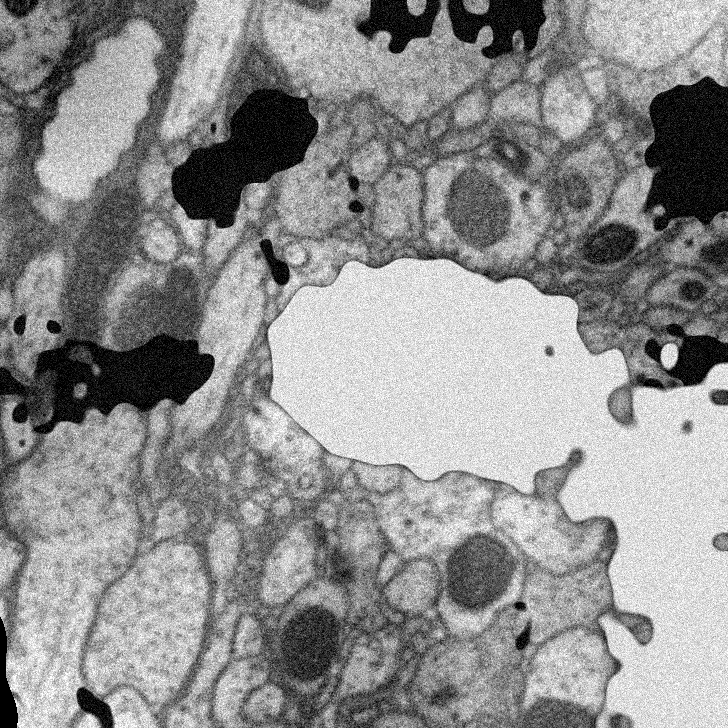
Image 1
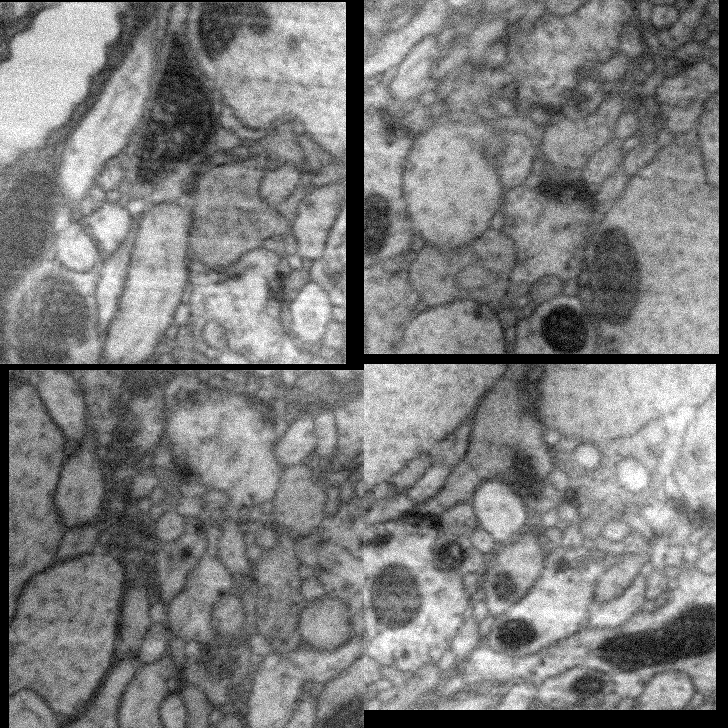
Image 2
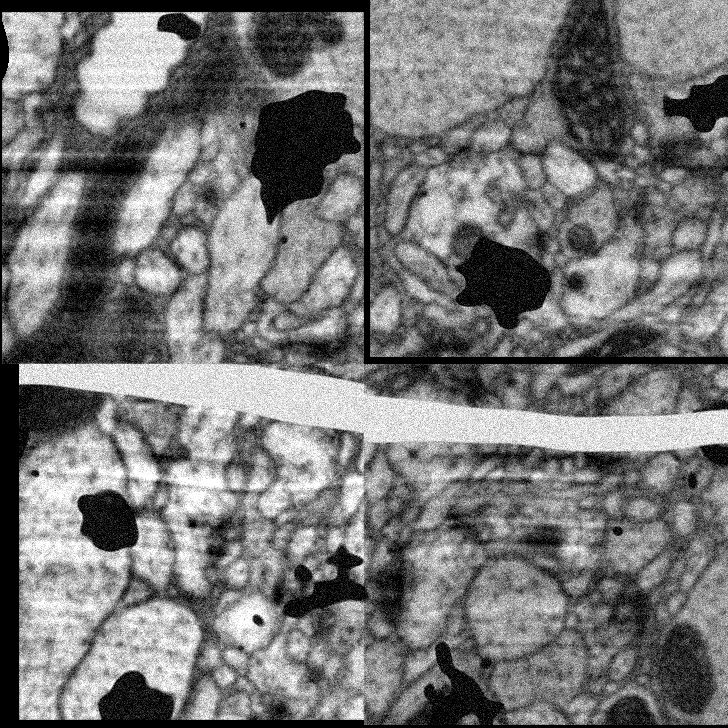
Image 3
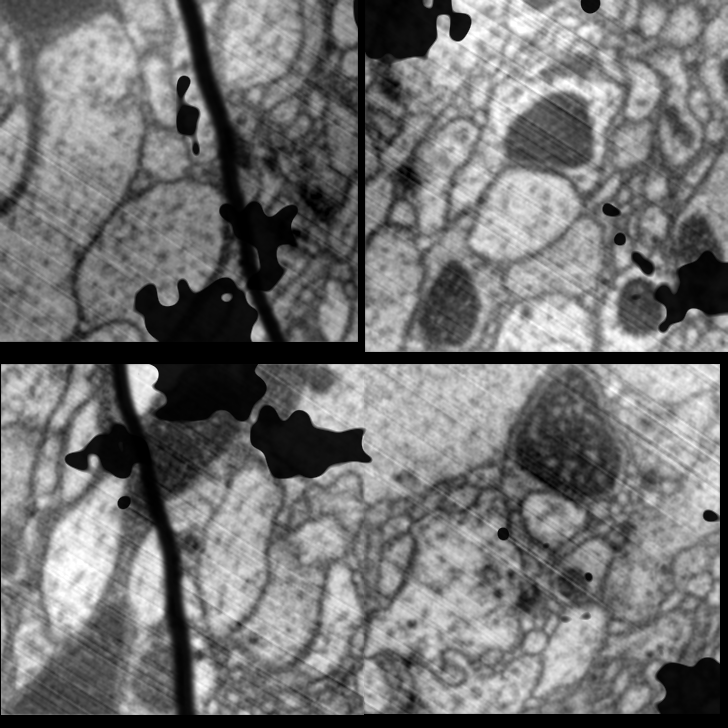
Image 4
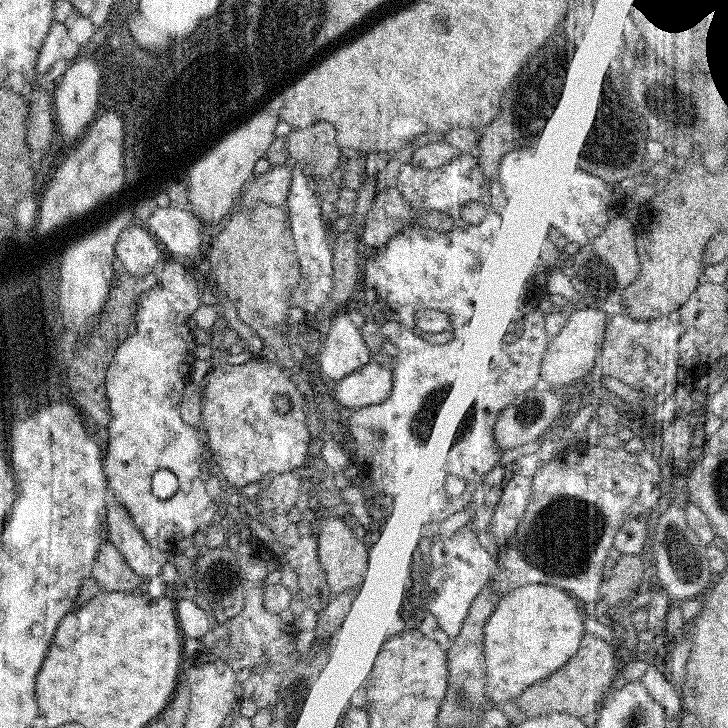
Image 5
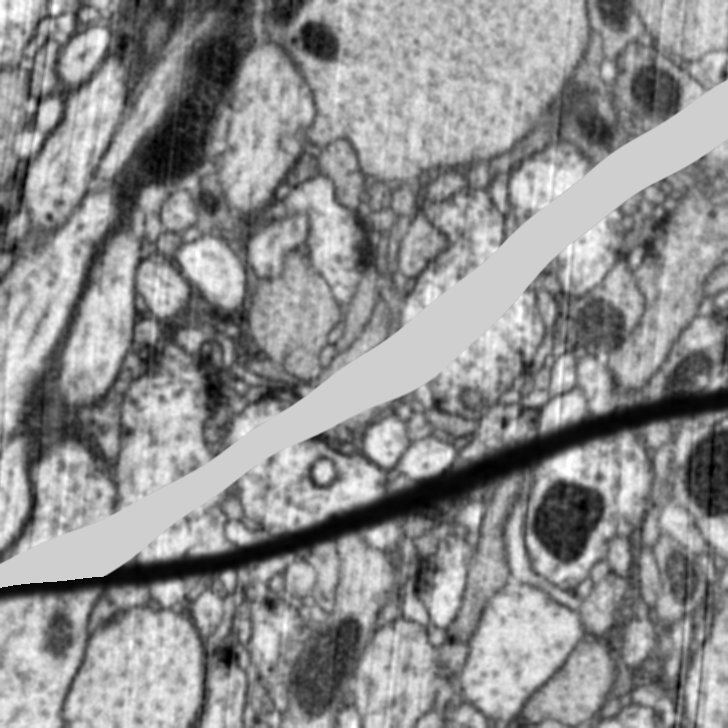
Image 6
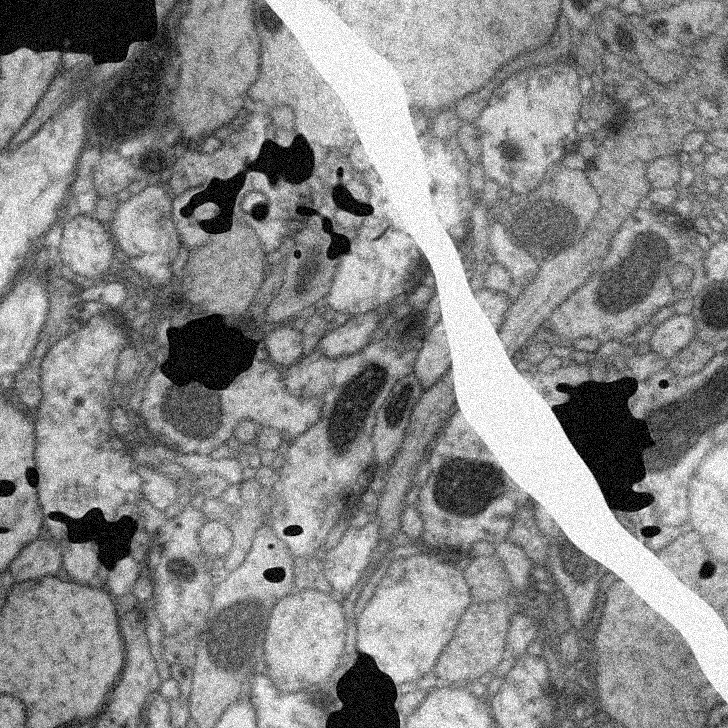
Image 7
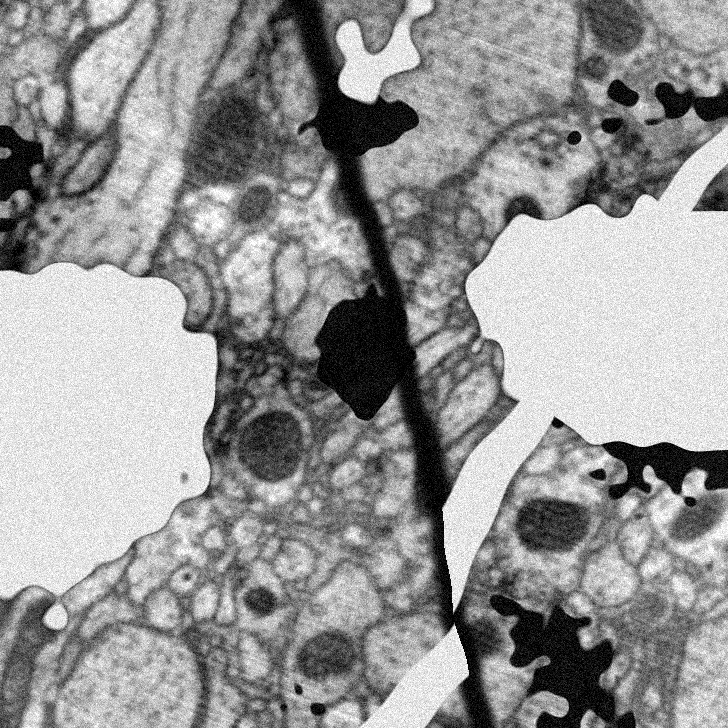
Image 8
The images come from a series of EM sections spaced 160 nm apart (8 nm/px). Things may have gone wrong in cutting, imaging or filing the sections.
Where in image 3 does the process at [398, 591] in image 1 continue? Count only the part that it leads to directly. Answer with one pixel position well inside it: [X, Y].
[379, 674]

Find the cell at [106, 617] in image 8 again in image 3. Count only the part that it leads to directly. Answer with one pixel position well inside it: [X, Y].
[152, 548]

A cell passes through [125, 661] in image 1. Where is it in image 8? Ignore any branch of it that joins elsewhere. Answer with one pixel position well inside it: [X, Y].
[138, 693]

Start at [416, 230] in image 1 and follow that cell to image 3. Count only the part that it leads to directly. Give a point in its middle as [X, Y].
[403, 190]

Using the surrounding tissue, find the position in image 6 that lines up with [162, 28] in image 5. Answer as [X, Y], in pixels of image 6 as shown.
[159, 11]

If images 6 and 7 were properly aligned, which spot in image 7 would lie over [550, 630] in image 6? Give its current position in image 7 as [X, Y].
[450, 591]

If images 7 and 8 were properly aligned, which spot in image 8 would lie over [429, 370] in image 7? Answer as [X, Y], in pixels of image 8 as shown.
[468, 406]

